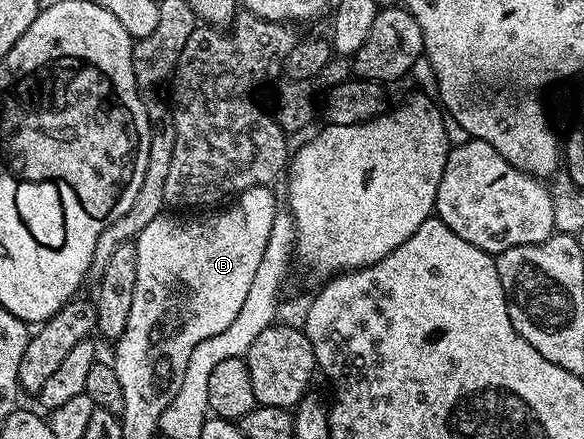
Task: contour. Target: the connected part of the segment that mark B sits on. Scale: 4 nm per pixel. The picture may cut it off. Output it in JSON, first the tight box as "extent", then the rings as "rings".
{"extent":[113,186,277,393],"rings":[[[253,186],[240,192],[237,202],[204,215],[207,216],[204,220],[194,220],[191,214],[160,214],[135,237],[137,290],[133,294],[127,328],[114,345],[113,358],[117,380],[124,392],[179,393],[193,350],[197,350],[205,338],[221,334],[221,330],[241,314],[241,306],[245,306],[245,298],[249,298],[249,286],[253,286],[253,278],[257,278],[257,266],[261,266],[261,258],[265,258],[265,246],[277,215],[271,191],[268,186]]]}

